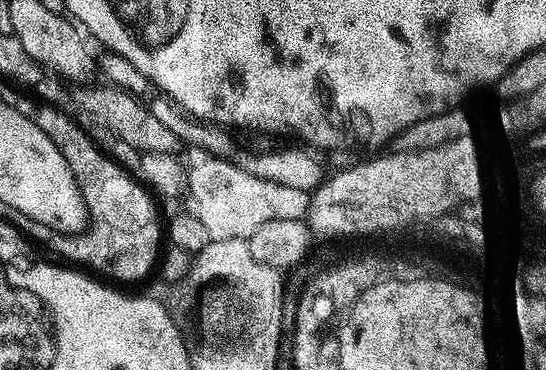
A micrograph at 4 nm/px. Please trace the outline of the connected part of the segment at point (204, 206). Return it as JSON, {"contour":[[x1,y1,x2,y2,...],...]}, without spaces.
{"contour":[[190,147,188,152,185,156,188,176,185,210,202,221,210,241,245,240,268,220,303,220,308,215,310,193,257,178,244,167,212,156,203,149]]}

